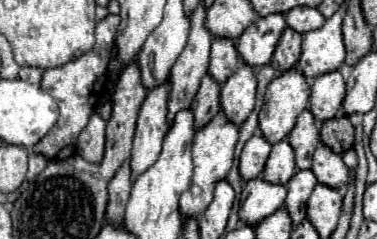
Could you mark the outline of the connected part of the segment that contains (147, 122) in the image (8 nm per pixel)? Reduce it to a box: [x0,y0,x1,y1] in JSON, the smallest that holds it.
[130,80,170,180]

